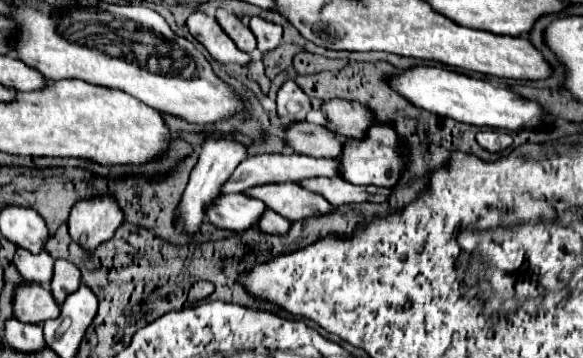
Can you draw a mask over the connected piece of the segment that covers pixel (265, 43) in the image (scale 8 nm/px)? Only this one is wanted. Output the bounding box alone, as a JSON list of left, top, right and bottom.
[250,16,282,52]

